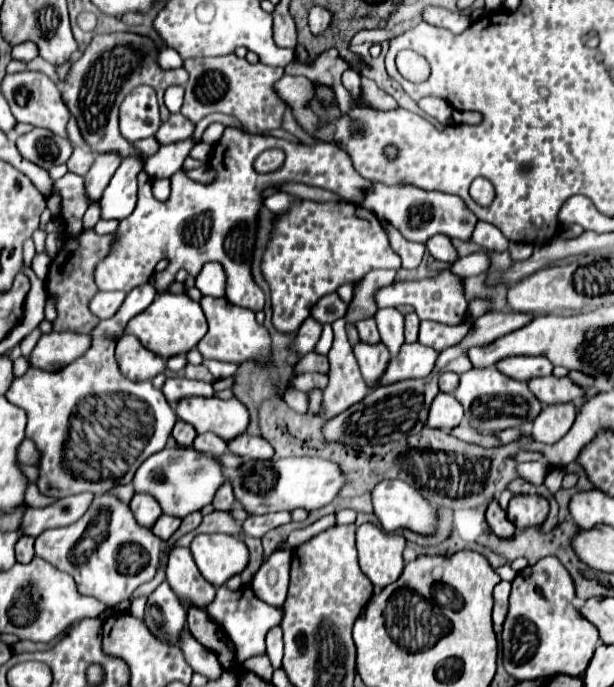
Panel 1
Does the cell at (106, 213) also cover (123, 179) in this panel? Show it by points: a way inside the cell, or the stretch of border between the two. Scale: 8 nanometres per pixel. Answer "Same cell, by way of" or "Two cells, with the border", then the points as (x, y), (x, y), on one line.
Same cell, by way of (117, 196)

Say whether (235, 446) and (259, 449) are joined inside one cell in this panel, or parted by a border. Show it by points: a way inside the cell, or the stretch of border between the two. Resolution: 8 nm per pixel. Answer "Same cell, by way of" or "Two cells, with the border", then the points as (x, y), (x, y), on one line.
Same cell, by way of (254, 449)

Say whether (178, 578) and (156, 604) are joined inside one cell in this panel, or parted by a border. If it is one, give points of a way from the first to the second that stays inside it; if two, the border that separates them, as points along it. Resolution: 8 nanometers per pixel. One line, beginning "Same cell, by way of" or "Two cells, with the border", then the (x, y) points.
Two cells, with the border (166, 580), (169, 582), (171, 589), (175, 592), (175, 595), (178, 597), (178, 600), (187, 609)

